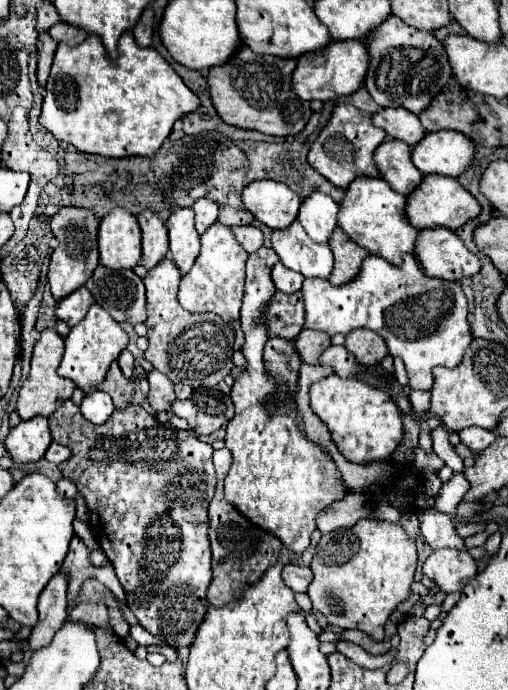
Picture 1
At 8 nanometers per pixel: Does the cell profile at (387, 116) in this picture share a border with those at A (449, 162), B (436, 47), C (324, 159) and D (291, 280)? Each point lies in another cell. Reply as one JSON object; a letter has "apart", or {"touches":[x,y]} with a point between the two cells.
{"A":{"touches":[420,140]},"B":{"touches":[400,107]},"C":{"touches":[378,126]},"D":"apart"}

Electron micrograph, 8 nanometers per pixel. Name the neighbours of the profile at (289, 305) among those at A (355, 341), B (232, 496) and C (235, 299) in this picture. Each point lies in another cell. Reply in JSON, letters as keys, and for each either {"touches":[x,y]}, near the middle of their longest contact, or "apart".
{"A":"apart","B":{"touches":[262,315]},"C":"apart"}

